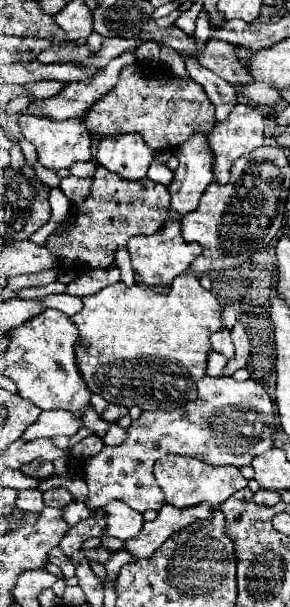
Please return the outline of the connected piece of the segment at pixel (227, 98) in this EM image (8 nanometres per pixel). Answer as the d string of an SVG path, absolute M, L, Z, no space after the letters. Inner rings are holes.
M192 57L186 59L186 69L188 69L190 77L204 87L208 99L214 103L214 107L216 107L216 119L218 121L226 121L228 115L230 115L230 111L234 109L234 105L238 105L238 93L236 93L236 89L228 81L220 79L218 75L214 75L208 69L204 69Z

